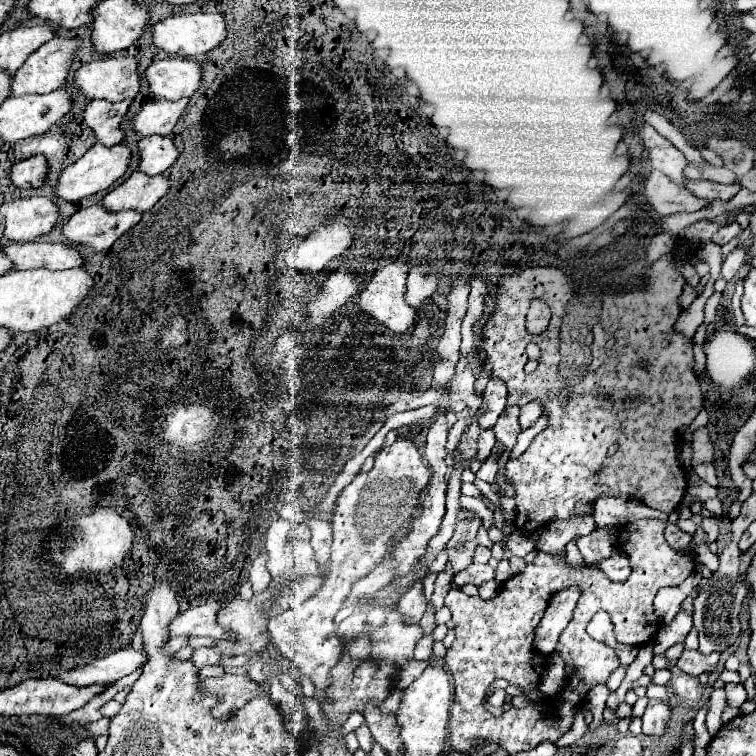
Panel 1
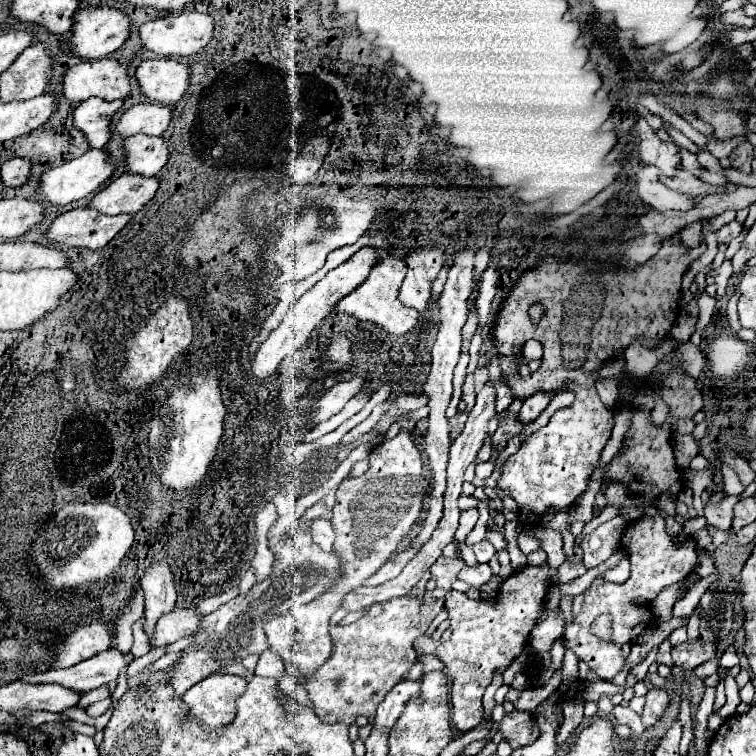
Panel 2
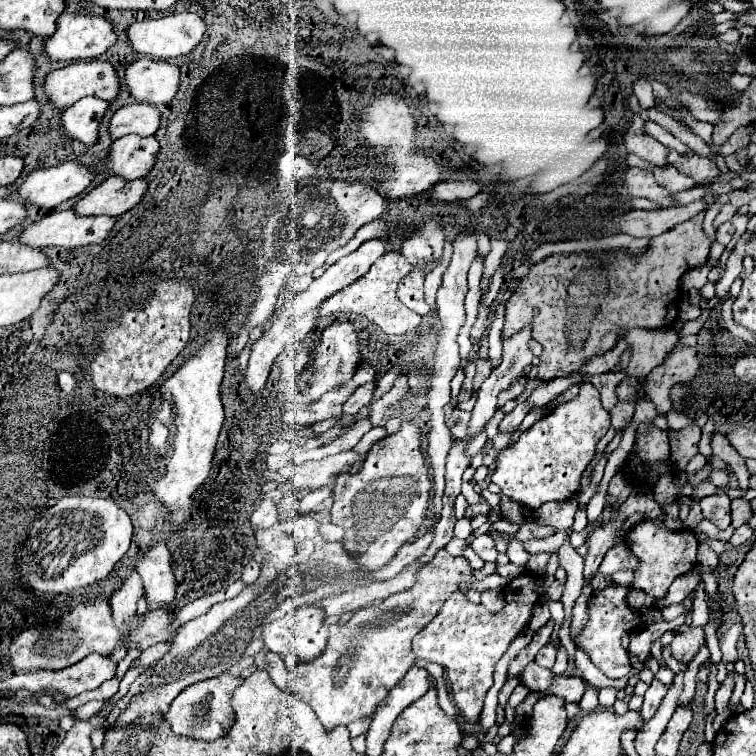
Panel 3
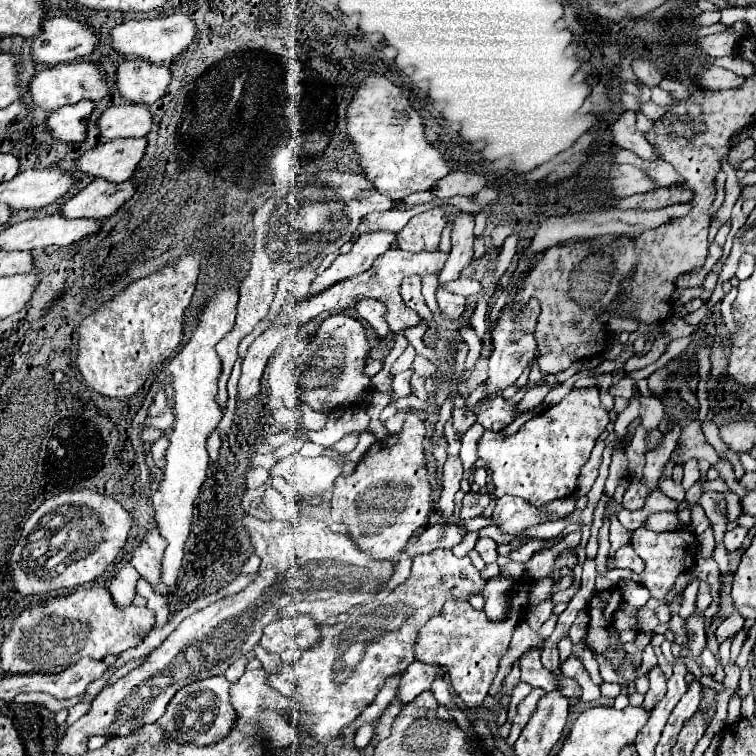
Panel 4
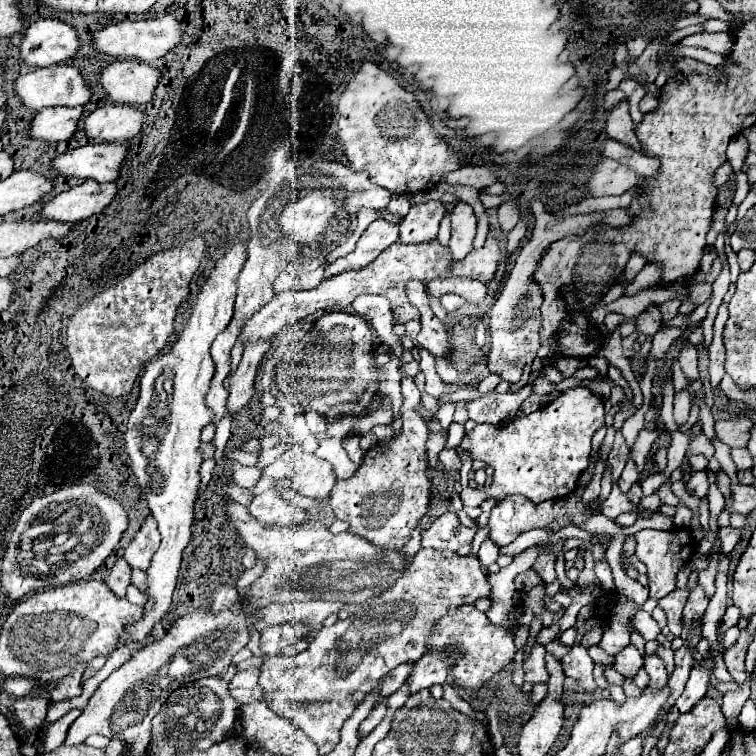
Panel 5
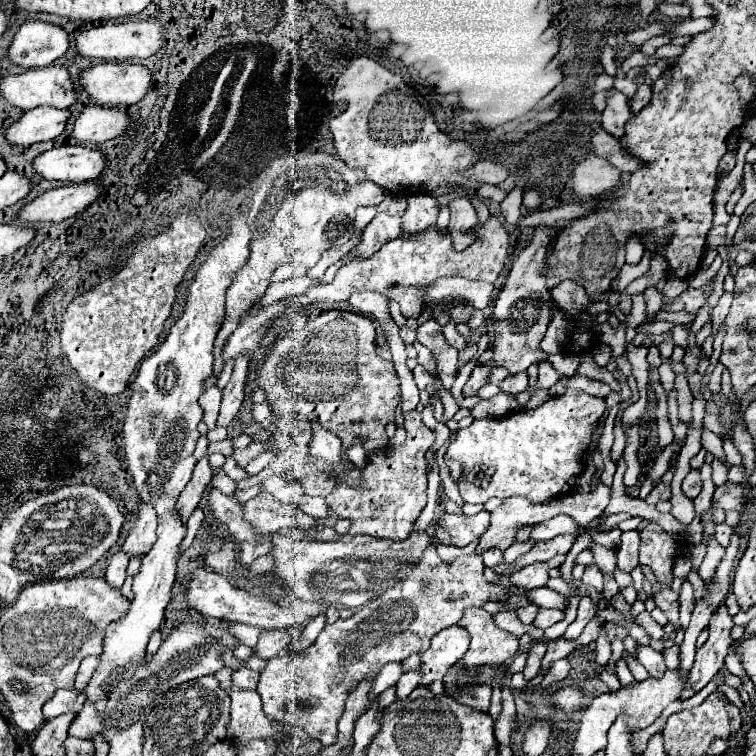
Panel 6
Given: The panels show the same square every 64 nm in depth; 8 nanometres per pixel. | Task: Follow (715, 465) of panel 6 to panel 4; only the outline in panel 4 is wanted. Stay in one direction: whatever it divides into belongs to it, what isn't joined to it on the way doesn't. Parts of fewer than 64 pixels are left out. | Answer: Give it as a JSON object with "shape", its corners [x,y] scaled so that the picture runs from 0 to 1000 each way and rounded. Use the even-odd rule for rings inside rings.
{"shape":[[[960,651],[958,656],[960,656],[960,664],[963,664],[963,685],[966,685],[966,690],[976,693],[976,685],[984,680],[979,659],[971,651]]]}

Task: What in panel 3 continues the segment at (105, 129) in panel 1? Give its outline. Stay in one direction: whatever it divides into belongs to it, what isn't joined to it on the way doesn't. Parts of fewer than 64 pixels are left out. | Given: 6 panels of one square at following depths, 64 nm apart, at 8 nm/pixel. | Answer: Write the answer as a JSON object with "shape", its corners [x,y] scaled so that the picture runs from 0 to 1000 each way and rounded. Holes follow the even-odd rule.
{"shape":[[[108,130],[82,148],[82,169],[101,185],[122,193],[130,188],[130,167],[148,135],[132,130]]]}

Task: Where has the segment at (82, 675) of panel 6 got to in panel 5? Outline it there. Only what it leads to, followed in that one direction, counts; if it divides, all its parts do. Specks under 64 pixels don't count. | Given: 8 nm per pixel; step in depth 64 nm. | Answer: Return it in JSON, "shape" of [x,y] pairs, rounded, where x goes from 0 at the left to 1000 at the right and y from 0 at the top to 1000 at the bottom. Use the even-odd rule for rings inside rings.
{"shape":[[[130,868],[115,877],[115,884],[110,894],[108,909],[111,902],[124,894],[140,877],[143,868]]]}

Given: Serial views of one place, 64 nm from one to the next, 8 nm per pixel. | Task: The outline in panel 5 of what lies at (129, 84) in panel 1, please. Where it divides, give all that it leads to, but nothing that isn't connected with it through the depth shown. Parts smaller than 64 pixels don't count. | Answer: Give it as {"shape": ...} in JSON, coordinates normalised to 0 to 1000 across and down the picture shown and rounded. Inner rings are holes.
{"shape":[[[74,85],[63,90],[50,90],[34,101],[21,106],[21,122],[32,132],[32,138],[42,146],[63,143],[63,140],[111,140],[122,132],[122,119],[108,103],[106,90],[93,85]]]}

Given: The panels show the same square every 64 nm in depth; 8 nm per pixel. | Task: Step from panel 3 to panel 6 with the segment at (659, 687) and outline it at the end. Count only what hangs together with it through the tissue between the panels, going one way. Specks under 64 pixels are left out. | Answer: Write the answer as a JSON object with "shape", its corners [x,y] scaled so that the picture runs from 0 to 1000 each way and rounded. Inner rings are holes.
{"shape":[[[844,854],[844,873],[854,881],[854,886],[862,897],[878,894],[881,878],[878,878],[878,870],[876,870],[873,862],[862,860],[860,854]]]}

